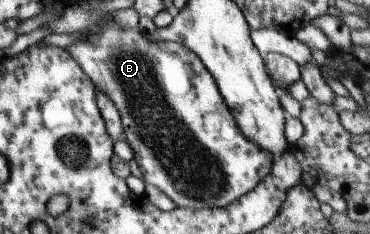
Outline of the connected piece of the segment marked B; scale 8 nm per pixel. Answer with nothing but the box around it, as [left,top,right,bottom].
[66,16,276,210]

